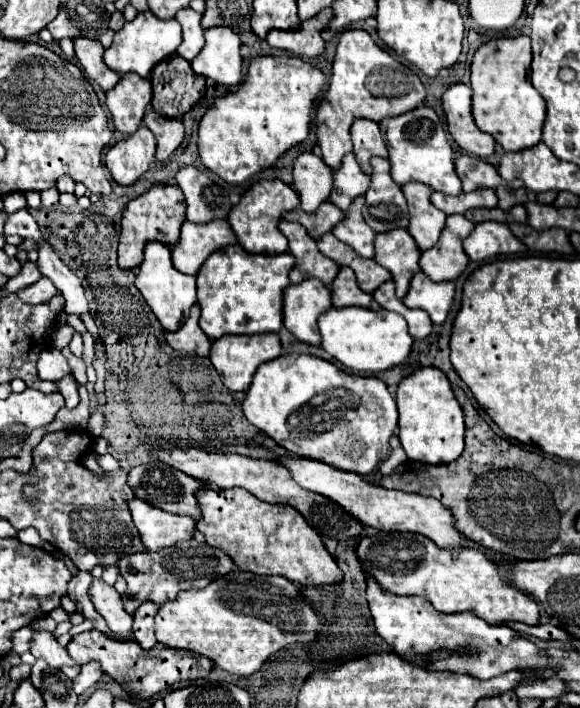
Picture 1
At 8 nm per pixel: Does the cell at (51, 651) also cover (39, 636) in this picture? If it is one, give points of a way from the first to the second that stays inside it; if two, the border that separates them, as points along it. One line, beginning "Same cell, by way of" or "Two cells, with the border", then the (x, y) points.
Same cell, by way of (43, 644)

